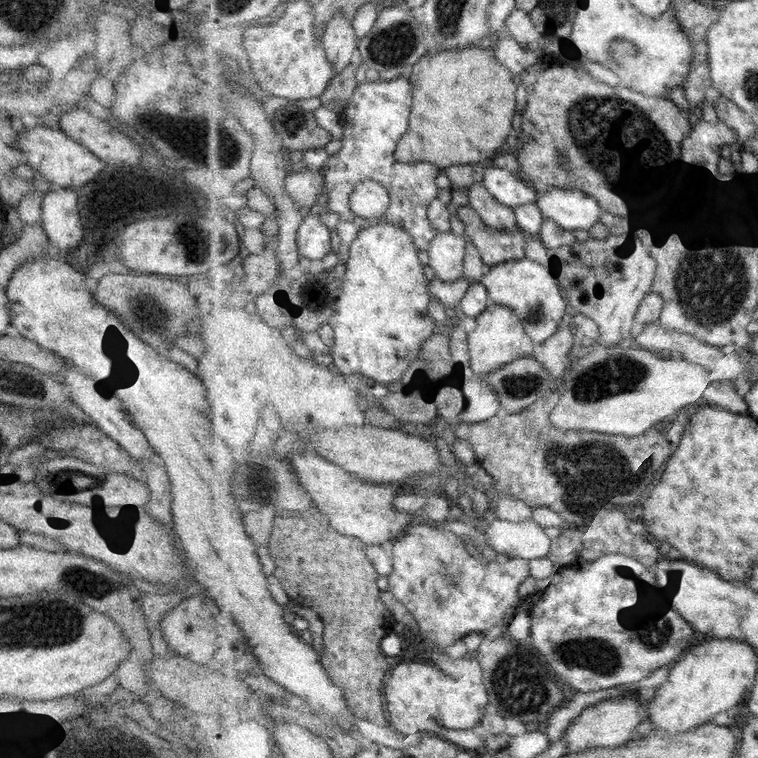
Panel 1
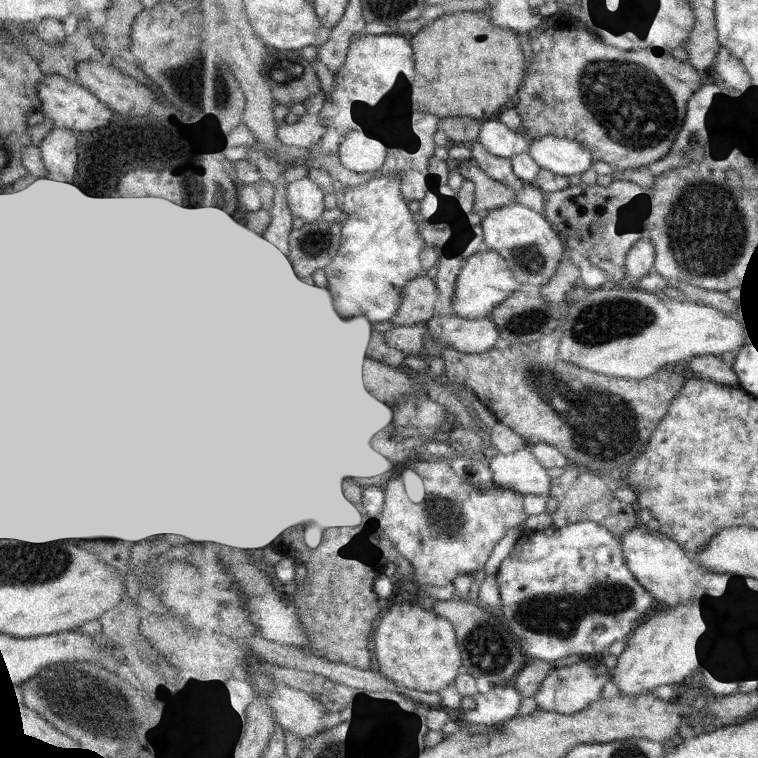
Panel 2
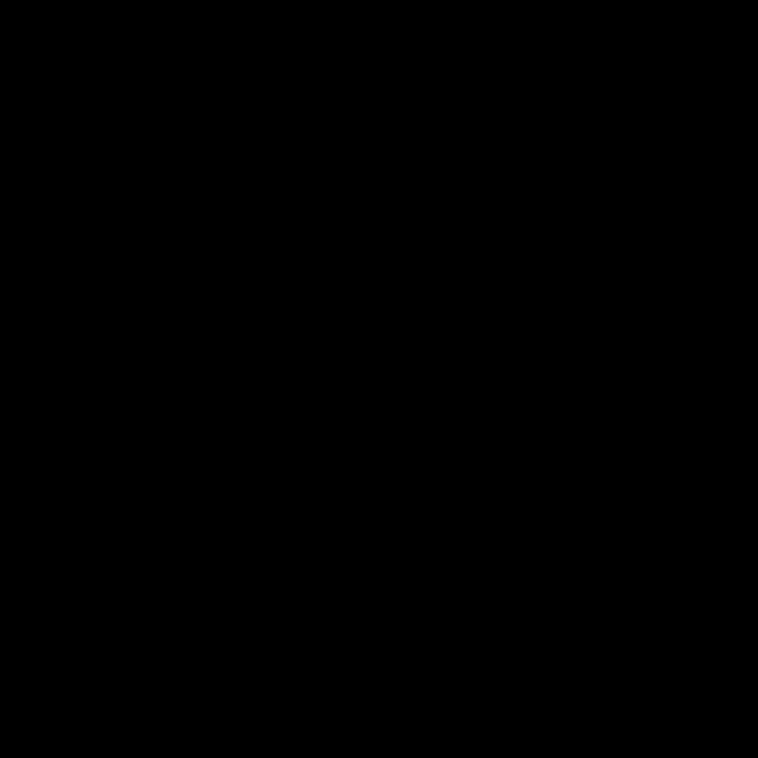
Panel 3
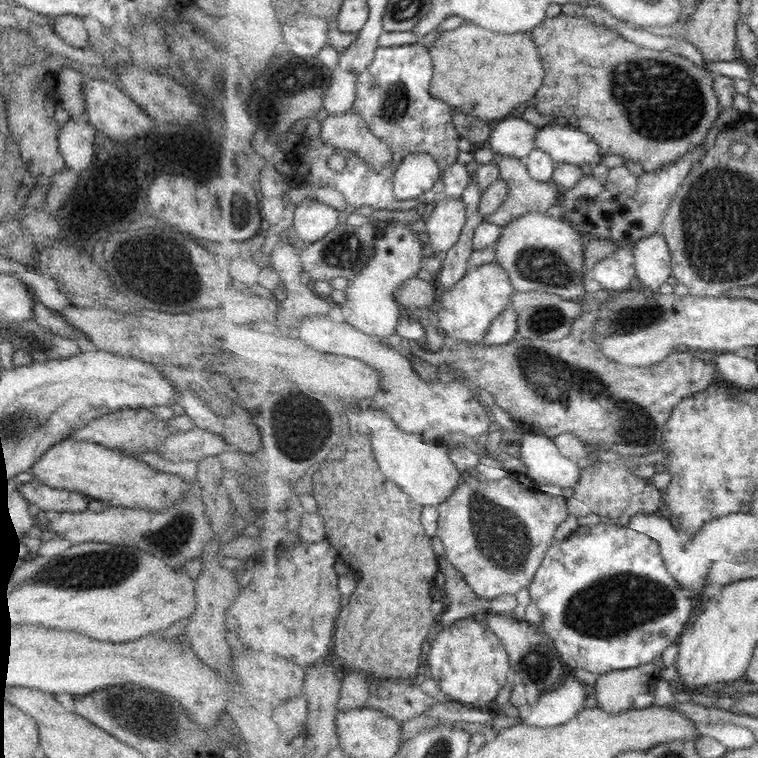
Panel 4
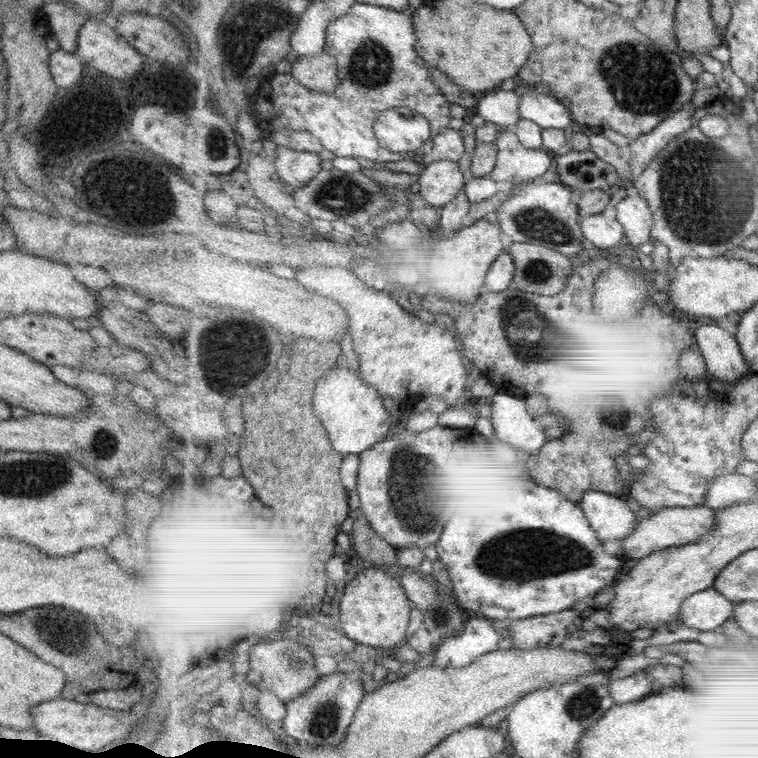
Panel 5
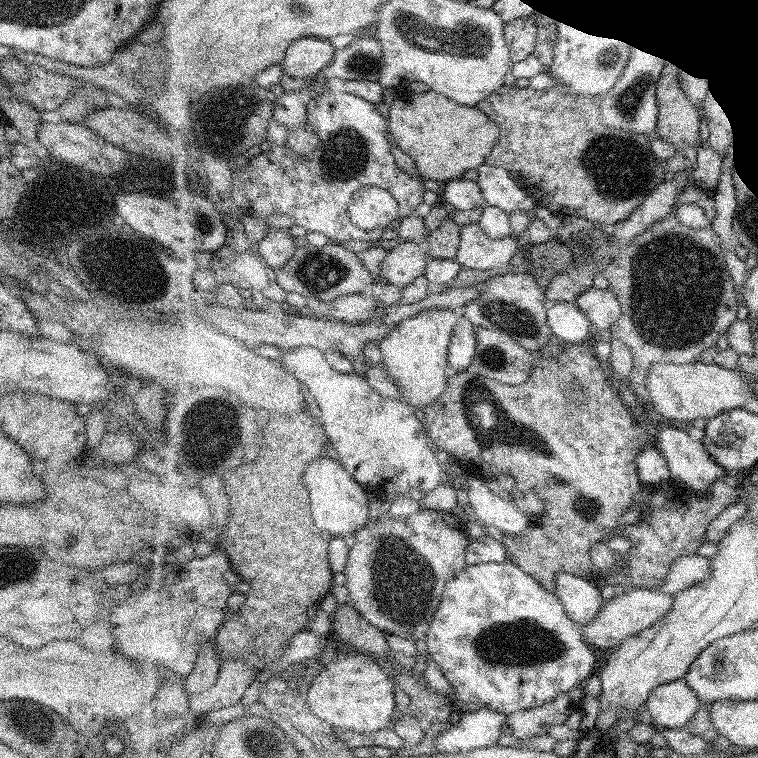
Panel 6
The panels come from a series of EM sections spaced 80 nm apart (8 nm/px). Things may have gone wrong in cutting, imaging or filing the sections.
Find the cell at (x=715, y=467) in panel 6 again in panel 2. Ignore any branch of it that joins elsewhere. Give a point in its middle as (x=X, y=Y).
(x=711, y=367)

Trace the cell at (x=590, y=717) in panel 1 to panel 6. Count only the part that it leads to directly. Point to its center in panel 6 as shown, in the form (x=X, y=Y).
(x=532, y=724)

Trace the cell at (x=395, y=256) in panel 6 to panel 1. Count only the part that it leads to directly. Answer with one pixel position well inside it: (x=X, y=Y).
(x=447, y=256)

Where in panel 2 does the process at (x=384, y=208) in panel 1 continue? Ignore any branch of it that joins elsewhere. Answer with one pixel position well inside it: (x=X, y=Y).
(x=362, y=152)

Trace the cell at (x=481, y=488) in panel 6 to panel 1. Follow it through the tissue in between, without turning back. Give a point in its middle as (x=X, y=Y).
(x=523, y=540)

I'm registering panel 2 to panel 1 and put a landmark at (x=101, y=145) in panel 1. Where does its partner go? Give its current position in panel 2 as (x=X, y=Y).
(x=105, y=92)

